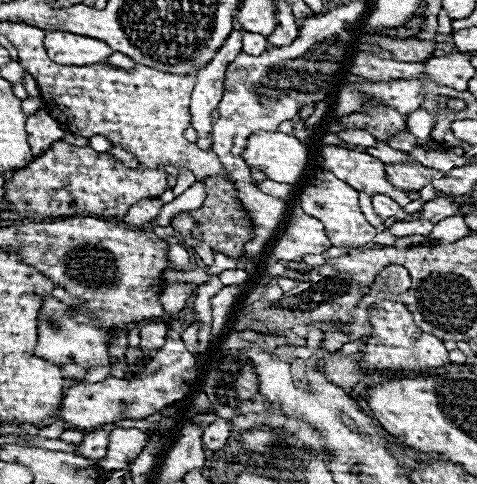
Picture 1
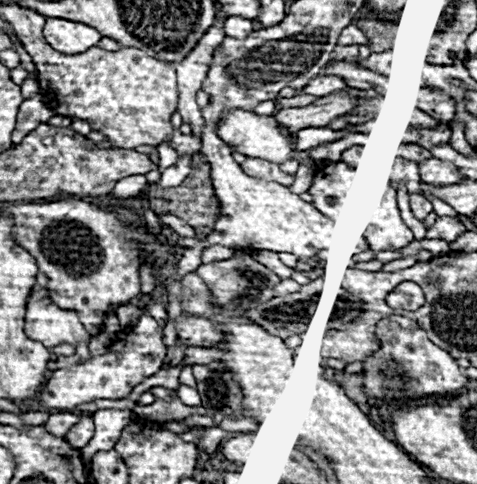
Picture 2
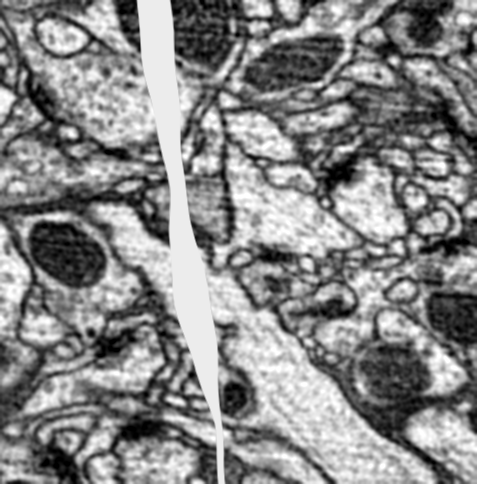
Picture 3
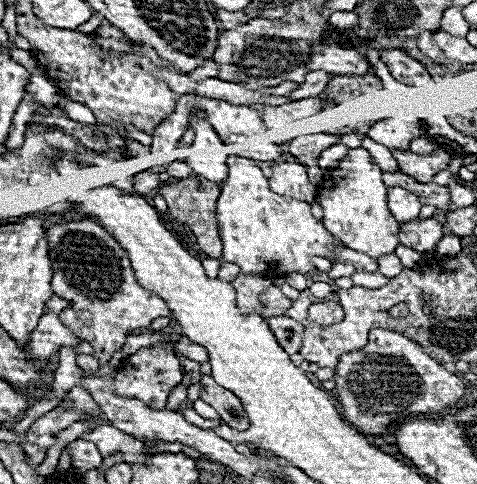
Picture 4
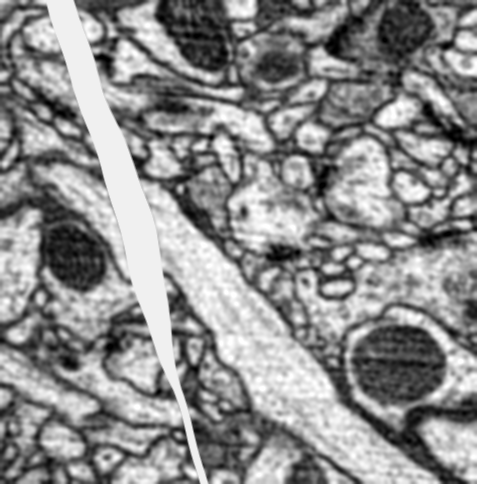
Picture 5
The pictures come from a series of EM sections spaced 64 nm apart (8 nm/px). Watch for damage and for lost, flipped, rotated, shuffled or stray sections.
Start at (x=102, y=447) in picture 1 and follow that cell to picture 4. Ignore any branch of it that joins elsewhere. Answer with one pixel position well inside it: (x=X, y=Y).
(x=84, y=455)

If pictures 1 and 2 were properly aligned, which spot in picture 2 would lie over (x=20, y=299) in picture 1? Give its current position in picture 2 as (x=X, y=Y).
(x=6, y=281)

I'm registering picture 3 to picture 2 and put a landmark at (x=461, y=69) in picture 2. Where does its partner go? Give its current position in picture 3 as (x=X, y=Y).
(x=466, y=62)

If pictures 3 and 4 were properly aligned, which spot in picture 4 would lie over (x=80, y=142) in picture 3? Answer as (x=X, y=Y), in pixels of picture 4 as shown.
(x=96, y=128)

